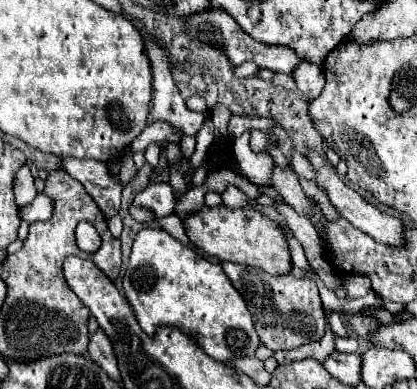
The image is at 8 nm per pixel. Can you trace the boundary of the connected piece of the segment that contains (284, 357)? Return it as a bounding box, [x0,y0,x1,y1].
[274,309,334,364]

